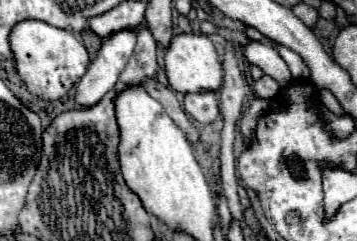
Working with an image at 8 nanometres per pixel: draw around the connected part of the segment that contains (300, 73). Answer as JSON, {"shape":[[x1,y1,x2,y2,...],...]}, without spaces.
{"shape":[[276,46,276,50,278,50,278,54,284,58,284,62,288,64,288,68,290,68,290,72,292,72,292,78,296,80,296,78,300,78,300,80,308,80,308,76,310,76,310,70,308,70,308,66,304,64,304,60,296,54,296,52,292,52,290,48,286,48,286,46]]}

